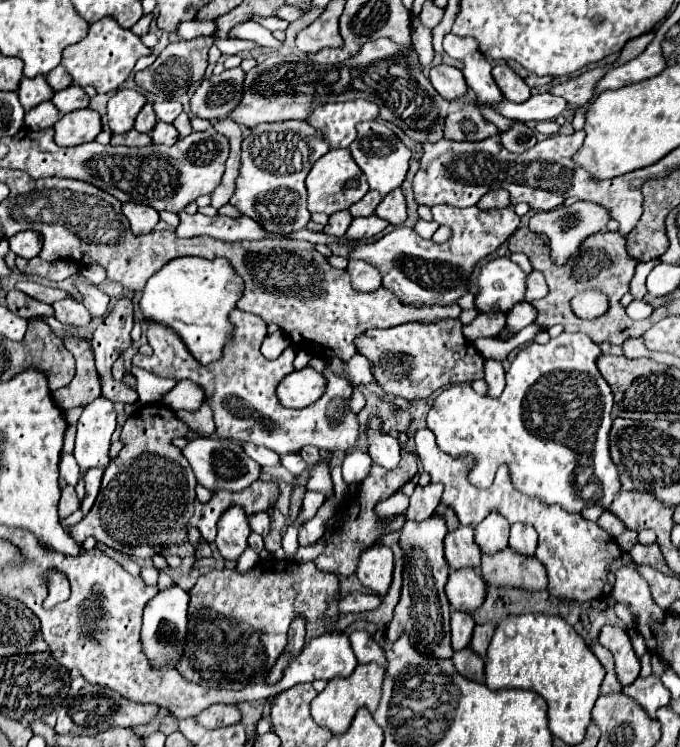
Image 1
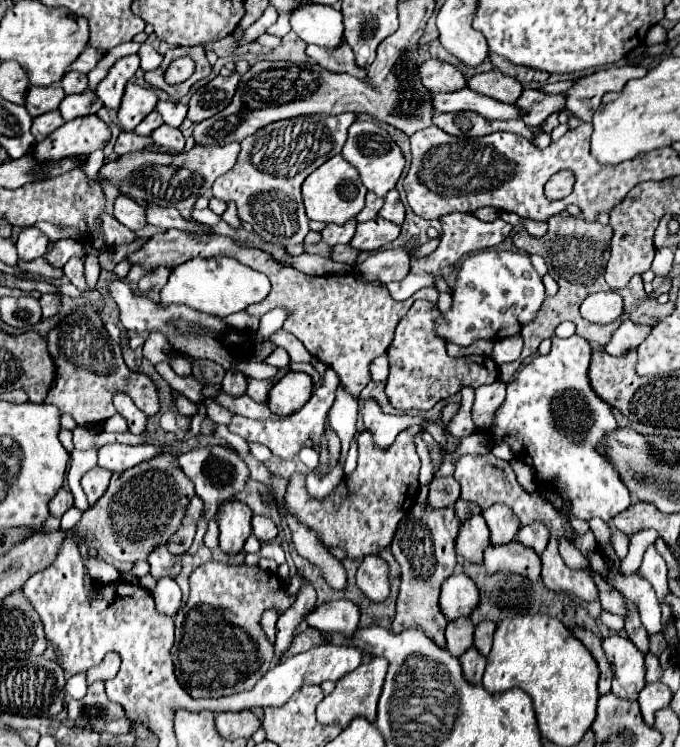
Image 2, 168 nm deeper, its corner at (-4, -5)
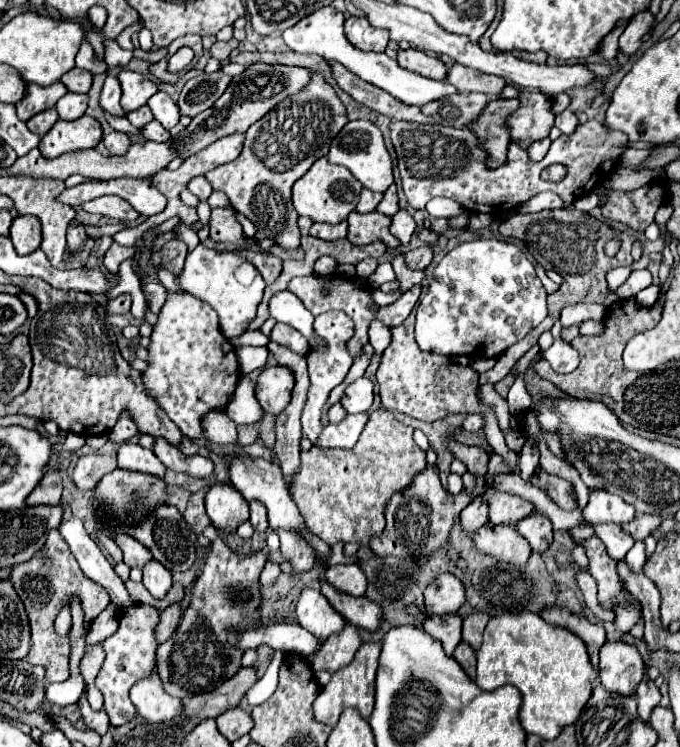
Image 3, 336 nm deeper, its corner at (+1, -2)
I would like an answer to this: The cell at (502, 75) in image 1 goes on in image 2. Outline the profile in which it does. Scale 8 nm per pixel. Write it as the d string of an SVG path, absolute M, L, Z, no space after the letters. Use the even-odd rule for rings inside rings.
M498 70L474 74L472 78L466 80L466 86L474 92L480 92L484 96L490 96L490 98L506 102L506 104L514 104L518 100L518 96L522 94L522 84L516 78L506 76Z

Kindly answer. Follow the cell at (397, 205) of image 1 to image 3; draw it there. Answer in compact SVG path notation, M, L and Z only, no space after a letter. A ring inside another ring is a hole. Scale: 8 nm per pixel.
M391 185L391 187L383 193L383 199L381 199L381 203L377 205L377 211L379 211L379 213L383 213L383 215L389 215L389 217L393 217L393 215L399 211L395 185Z

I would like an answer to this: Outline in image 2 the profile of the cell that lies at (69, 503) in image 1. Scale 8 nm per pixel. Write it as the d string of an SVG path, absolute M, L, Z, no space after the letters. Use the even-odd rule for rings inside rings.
M60 490L52 500L50 500L50 514L60 518L68 508L74 506L74 498L70 490Z

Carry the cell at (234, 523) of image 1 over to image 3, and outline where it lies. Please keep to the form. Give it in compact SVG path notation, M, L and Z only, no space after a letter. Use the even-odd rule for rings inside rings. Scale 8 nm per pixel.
M215 483L209 489L205 507L211 523L225 533L233 533L249 519L249 503L241 497L241 493L237 493L235 487L227 483Z

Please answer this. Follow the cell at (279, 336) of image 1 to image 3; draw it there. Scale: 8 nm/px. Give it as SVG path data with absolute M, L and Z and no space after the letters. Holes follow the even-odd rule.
M241 347L237 351L237 361L239 361L239 373L247 375L255 369L263 369L267 363L267 347Z

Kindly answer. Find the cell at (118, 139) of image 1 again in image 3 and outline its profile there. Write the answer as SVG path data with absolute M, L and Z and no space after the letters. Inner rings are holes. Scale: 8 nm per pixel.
M113 131L109 135L103 137L103 143L107 147L107 151L111 155L125 155L129 145L131 145L131 139L125 135L125 133L119 133L119 131Z

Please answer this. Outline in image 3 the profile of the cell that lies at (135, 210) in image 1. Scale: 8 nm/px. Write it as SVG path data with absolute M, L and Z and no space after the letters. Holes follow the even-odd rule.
M103 195L93 201L87 201L83 209L89 213L99 213L99 215L117 219L121 223L131 223L139 217L139 213L127 201L121 201L121 197L117 195Z

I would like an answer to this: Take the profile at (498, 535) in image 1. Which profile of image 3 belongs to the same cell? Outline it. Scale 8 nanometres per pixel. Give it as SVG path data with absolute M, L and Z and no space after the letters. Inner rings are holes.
M487 489L481 495L489 507L489 523L495 525L517 525L533 509L533 503L521 499L519 495L503 493L497 489Z

